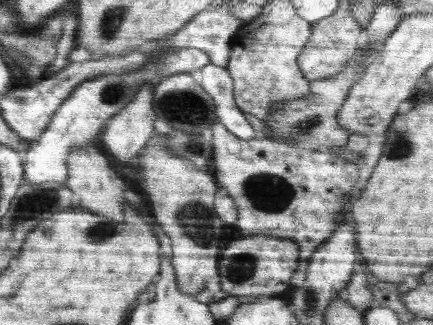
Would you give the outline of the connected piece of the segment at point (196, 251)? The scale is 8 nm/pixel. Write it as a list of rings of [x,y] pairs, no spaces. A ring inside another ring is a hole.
[[[158,133],[138,157],[140,168],[144,174],[141,183],[143,196],[150,206],[151,213],[166,234],[174,240],[173,263],[178,283],[184,293],[197,296],[204,284],[216,274],[216,260],[222,238],[222,219],[212,210],[214,196],[219,193],[214,182],[214,175],[202,172],[192,160],[182,158],[170,150],[168,134]],[[202,258],[208,258],[210,264],[202,264]]]

